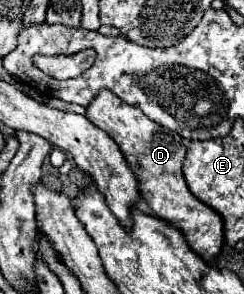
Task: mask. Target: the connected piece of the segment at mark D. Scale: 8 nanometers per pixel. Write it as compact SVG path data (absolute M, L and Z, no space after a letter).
M101 90L93 98L85 116L89 122L93 122L97 128L105 130L117 142L129 168L133 170L133 174L137 174L135 178L139 180L143 200L151 206L155 216L161 220L167 220L171 226L179 228L185 234L185 240L191 246L191 250L197 252L201 258L205 258L205 260L215 258L223 244L223 220L213 208L209 208L207 204L197 200L191 194L191 190L187 188L187 182L181 172L183 158L187 152L183 138L179 134L159 126L157 122L149 120L139 108L125 104L109 90Z

